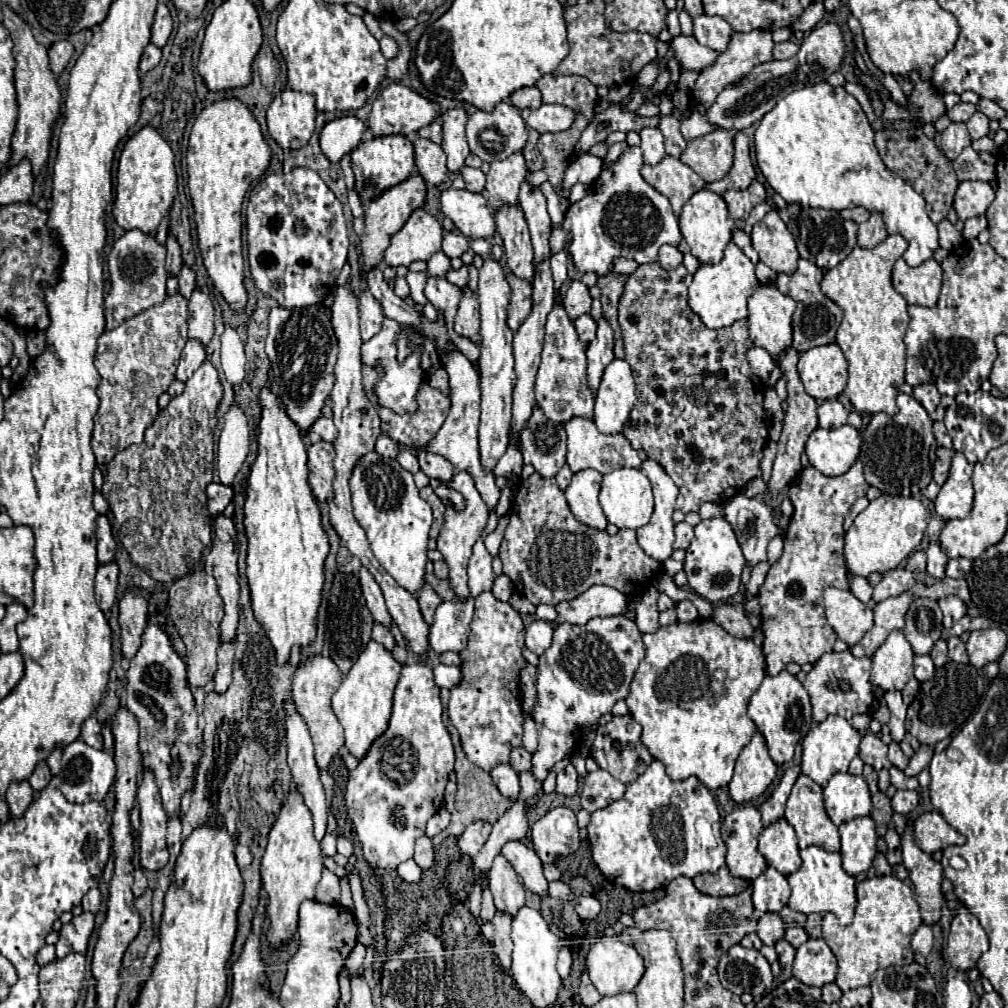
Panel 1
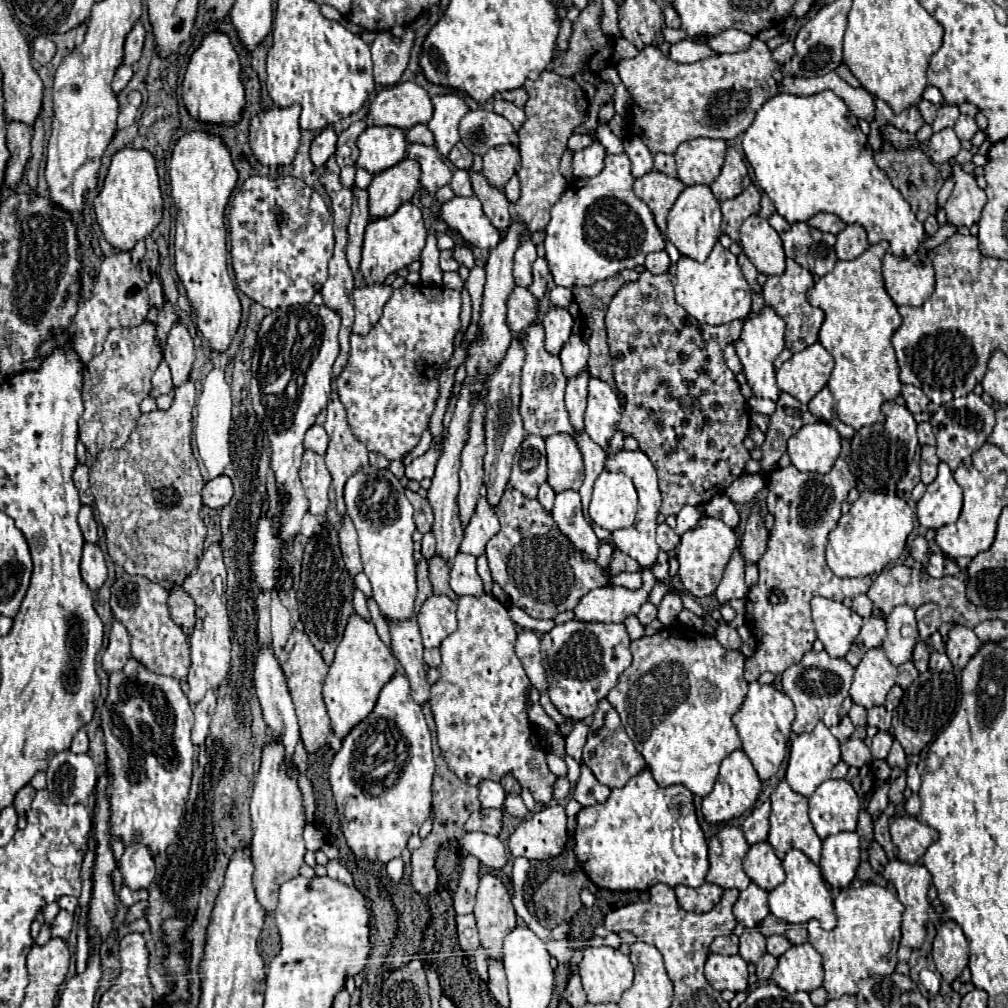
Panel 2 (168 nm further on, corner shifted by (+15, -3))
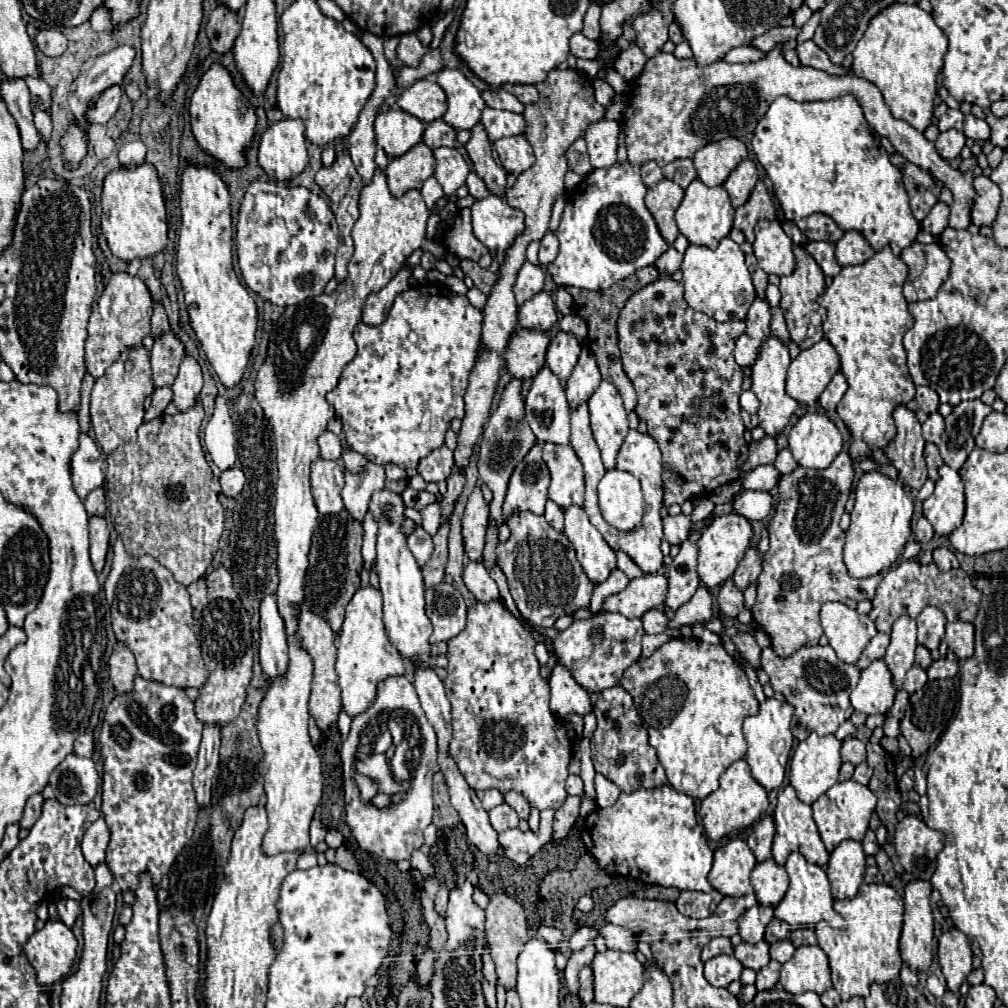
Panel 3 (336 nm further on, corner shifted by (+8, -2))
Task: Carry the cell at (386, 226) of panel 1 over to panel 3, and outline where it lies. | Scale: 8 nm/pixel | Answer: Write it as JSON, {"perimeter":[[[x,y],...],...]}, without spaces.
{"perimeter":[[[423,141],[411,147],[405,155],[391,159],[387,165],[387,183],[393,195],[403,195],[409,189],[421,189],[423,181],[435,171],[433,149]]]}

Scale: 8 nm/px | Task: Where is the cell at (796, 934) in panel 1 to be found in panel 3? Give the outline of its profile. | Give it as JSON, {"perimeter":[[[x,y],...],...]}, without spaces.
{"perimeter":[[[783,939],[783,941],[773,943],[773,945],[769,947],[769,953],[771,953],[771,959],[775,959],[775,961],[779,961],[779,963],[785,963],[785,961],[789,961],[789,959],[793,957],[795,947],[793,947],[793,943],[791,943],[789,939]]]}

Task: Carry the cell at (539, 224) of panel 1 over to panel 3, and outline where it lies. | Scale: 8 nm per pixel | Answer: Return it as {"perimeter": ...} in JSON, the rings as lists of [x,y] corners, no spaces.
{"perimeter":[[[525,261],[523,267],[517,271],[517,279],[515,279],[515,285],[513,285],[517,305],[523,305],[527,299],[541,293],[543,285],[545,285],[545,275],[543,275],[541,267]]]}

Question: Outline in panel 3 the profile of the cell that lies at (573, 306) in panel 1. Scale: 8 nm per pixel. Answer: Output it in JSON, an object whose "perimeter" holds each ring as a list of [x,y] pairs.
{"perimeter":[[[565,331],[555,333],[547,351],[547,367],[559,377],[559,383],[563,387],[567,383],[567,377],[571,377],[573,367],[577,365],[579,353],[581,353],[581,345],[571,333]]]}

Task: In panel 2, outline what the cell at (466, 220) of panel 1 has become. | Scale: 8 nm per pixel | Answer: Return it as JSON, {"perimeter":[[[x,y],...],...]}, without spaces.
{"perimeter":[[[454,196],[440,206],[438,214],[452,230],[456,230],[464,238],[464,242],[476,248],[490,250],[500,242],[498,230],[484,216],[482,204],[476,196]]]}

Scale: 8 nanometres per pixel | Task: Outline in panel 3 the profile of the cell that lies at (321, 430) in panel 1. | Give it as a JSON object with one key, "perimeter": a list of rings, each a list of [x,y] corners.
{"perimeter":[[[325,431],[319,437],[319,447],[321,447],[321,457],[323,459],[333,459],[333,461],[339,461],[341,459],[343,445],[341,445],[341,439],[335,433]]]}

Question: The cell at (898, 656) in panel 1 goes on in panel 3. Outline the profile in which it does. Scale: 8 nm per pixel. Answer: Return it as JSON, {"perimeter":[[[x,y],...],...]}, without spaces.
{"perimeter":[[[879,659],[861,671],[857,687],[851,691],[851,705],[863,715],[887,713],[893,707],[895,687],[887,665]]]}

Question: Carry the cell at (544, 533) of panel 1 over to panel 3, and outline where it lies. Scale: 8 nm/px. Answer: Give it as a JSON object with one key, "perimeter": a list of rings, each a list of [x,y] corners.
{"perimeter":[[[519,513],[507,521],[511,537],[507,543],[499,543],[497,565],[507,577],[511,597],[525,619],[535,627],[549,629],[561,615],[571,615],[581,607],[589,607],[595,585],[583,573],[575,549],[565,533],[555,531],[543,515]]]}

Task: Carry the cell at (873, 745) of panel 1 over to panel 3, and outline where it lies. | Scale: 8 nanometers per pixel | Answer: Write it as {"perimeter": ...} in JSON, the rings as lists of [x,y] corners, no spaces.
{"perimeter":[[[849,737],[841,745],[841,759],[849,761],[853,765],[859,765],[865,761],[865,743],[857,737]]]}

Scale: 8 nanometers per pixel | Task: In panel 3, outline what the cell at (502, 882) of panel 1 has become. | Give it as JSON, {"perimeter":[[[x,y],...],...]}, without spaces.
{"perimeter":[[[495,893],[489,901],[489,907],[485,909],[487,921],[485,921],[485,933],[487,933],[487,943],[489,943],[489,951],[491,957],[495,961],[497,967],[497,975],[499,975],[499,983],[509,991],[515,989],[517,983],[517,955],[523,951],[523,945],[529,941],[529,933],[527,933],[527,921],[525,921],[525,913],[523,907],[511,899],[505,893]]]}

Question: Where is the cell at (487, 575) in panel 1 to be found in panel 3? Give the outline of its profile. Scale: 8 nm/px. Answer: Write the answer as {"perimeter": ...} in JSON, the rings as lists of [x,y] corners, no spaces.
{"perimeter":[[[469,563],[463,571],[463,579],[465,579],[467,589],[475,595],[477,601],[487,603],[487,601],[499,599],[497,583],[489,577],[489,571],[481,563]]]}

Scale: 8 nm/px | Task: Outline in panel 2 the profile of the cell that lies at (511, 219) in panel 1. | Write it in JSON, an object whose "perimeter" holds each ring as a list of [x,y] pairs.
{"perimeter":[[[470,172],[470,180],[472,180],[472,188],[474,194],[478,196],[478,200],[482,202],[482,210],[486,214],[486,218],[492,222],[492,226],[500,232],[500,236],[506,234],[508,226],[512,224],[512,216],[510,216],[510,202],[506,200],[504,192],[500,192],[498,188],[492,188],[484,176],[480,172]]]}

